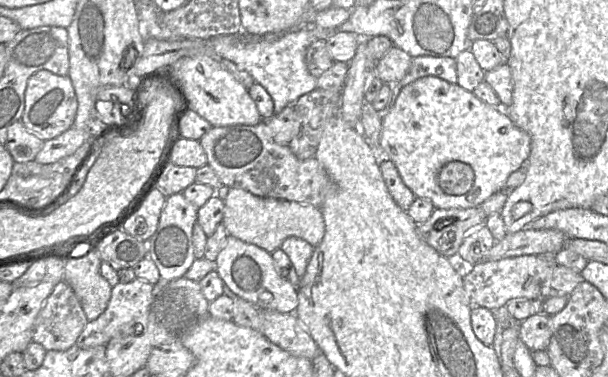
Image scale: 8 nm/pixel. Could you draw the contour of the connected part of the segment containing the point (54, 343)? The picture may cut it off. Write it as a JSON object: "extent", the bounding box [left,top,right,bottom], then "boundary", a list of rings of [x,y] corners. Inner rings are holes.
{"extent":[32,281,88,351],"boundary":[[[65,281],[55,284],[44,301],[32,326],[32,342],[41,344],[46,351],[65,351],[76,344],[88,320],[74,291]]]}

